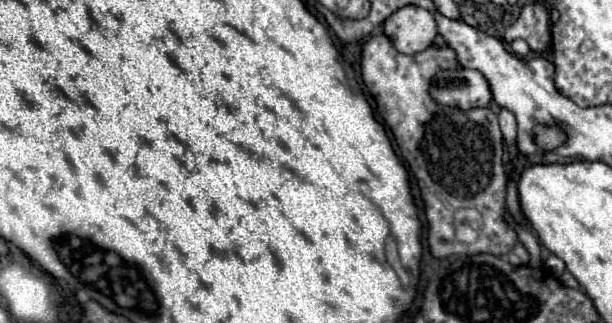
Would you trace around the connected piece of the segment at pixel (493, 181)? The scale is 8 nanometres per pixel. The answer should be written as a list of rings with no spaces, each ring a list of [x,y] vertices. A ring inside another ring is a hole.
[[[386,35],[370,37],[362,47],[362,79],[376,99],[384,121],[390,125],[402,157],[410,163],[416,175],[430,223],[428,243],[432,255],[504,255],[514,247],[518,237],[516,231],[502,219],[506,171],[502,159],[504,141],[498,127],[498,117],[488,107],[462,111],[458,107],[440,105],[430,97],[430,83],[440,69],[462,69],[450,47],[436,47],[438,45],[430,45],[426,51],[416,55],[404,55],[396,51]],[[460,207],[476,209],[484,219],[480,237],[470,245],[446,241],[446,221],[452,221],[454,211]]]

